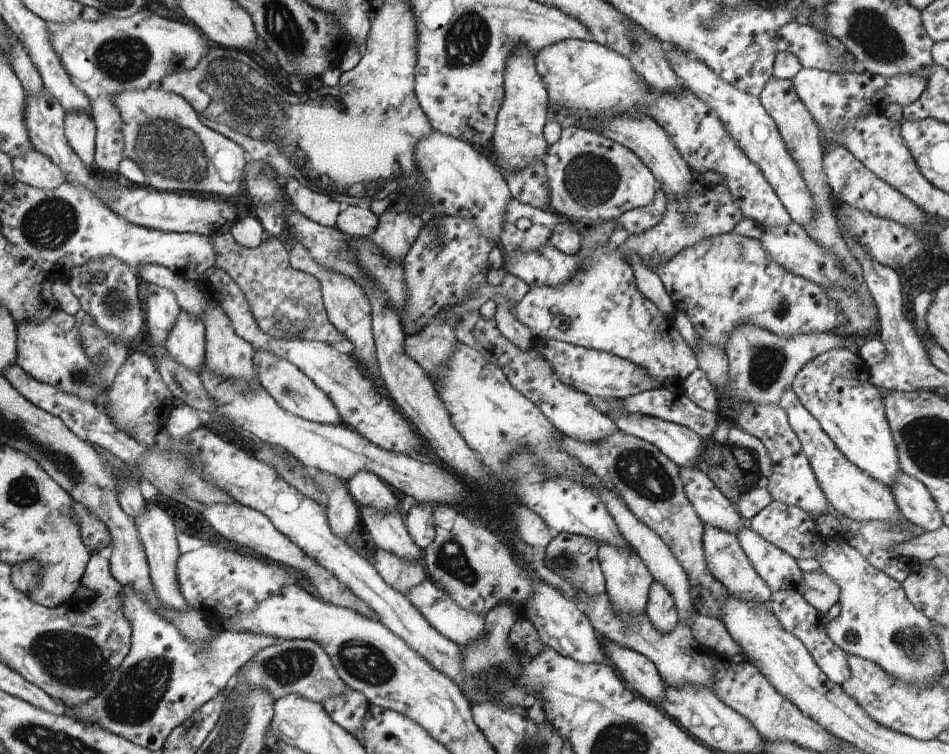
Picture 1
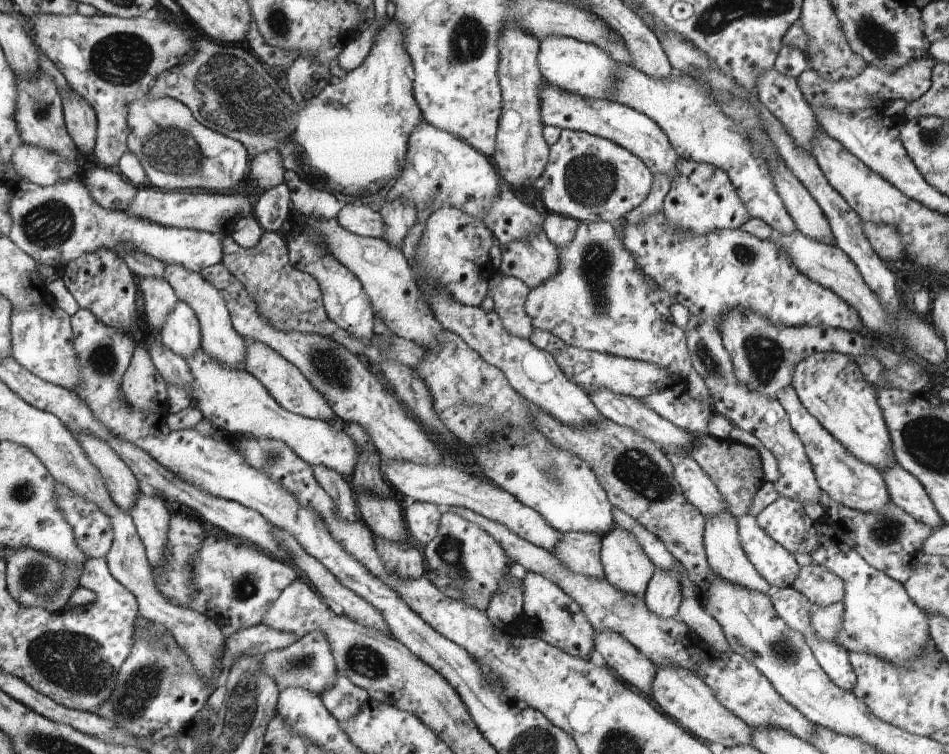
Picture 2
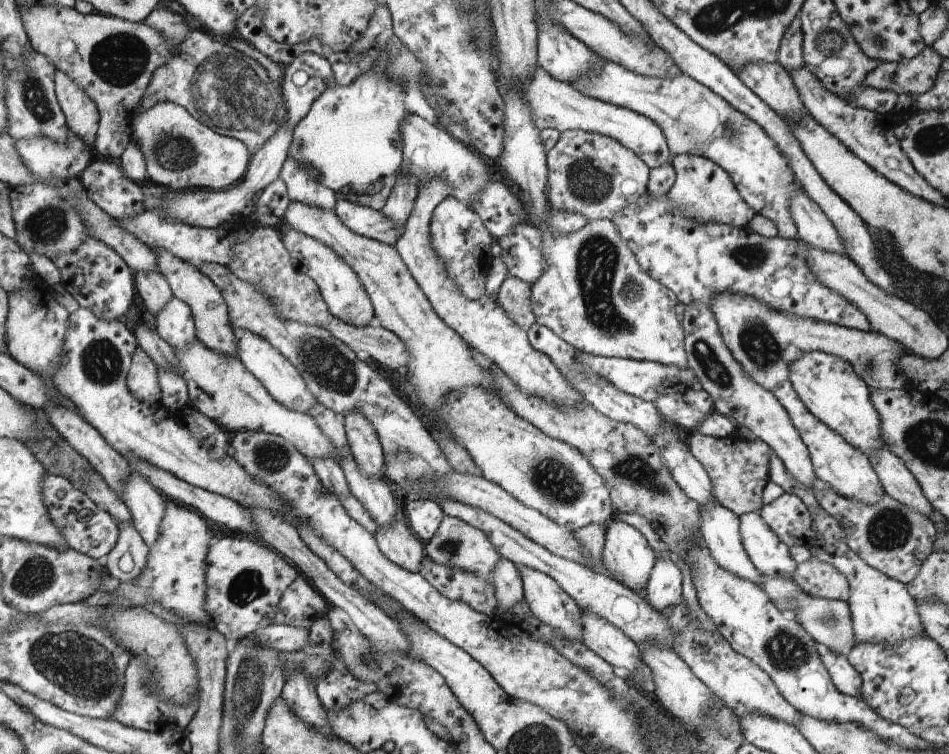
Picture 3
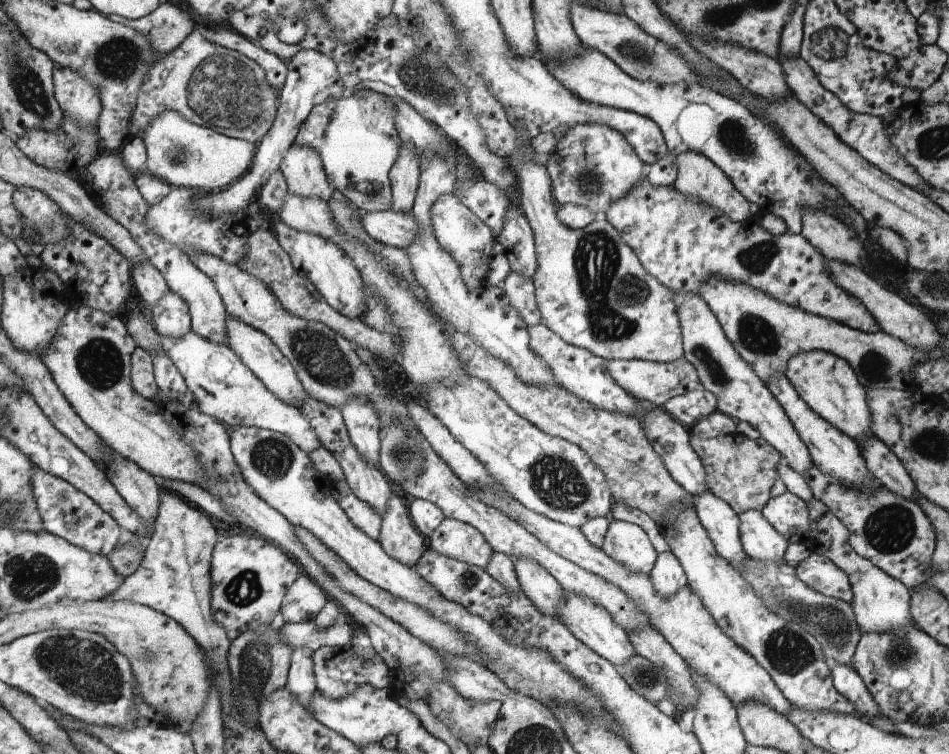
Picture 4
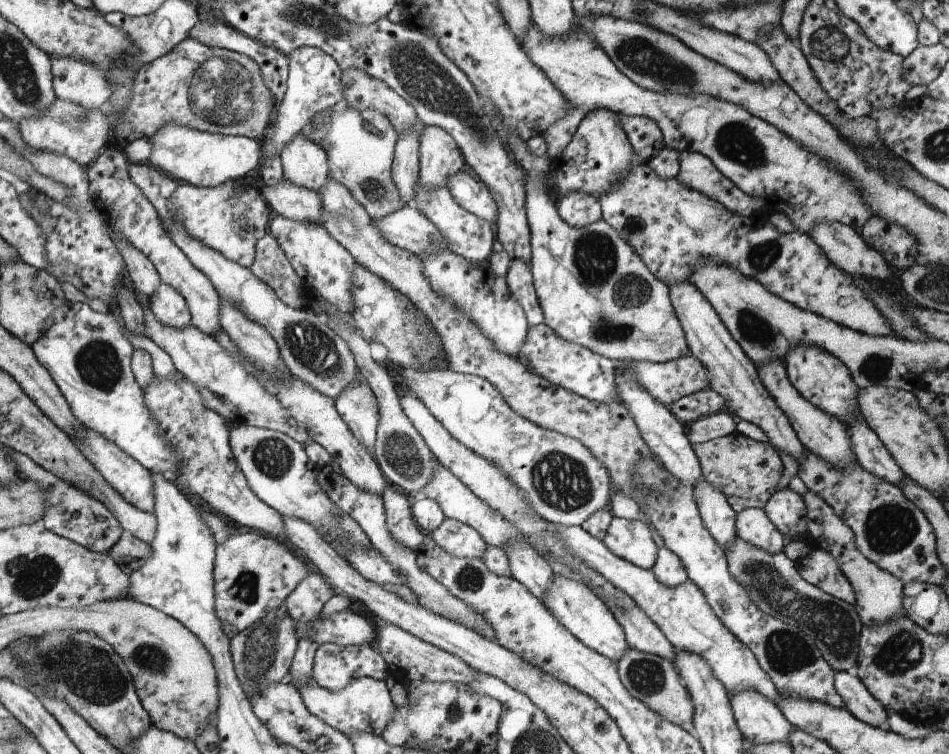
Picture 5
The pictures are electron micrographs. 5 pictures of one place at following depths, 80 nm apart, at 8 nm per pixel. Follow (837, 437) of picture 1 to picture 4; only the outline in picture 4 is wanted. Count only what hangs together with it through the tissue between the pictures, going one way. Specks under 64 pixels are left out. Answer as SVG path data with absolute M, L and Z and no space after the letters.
M826 351L801 352L790 357L784 373L802 400L818 416L845 432L858 444L872 434L871 414L866 404L867 389L859 383L857 375L846 360Z

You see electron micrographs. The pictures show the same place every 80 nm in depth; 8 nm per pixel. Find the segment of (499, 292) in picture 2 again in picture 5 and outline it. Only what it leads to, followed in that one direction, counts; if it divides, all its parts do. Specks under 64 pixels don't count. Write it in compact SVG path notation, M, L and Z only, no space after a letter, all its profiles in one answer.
M514 259L506 274L507 285L516 300L522 305L530 328L544 323L543 310L533 285L531 265L528 261Z

